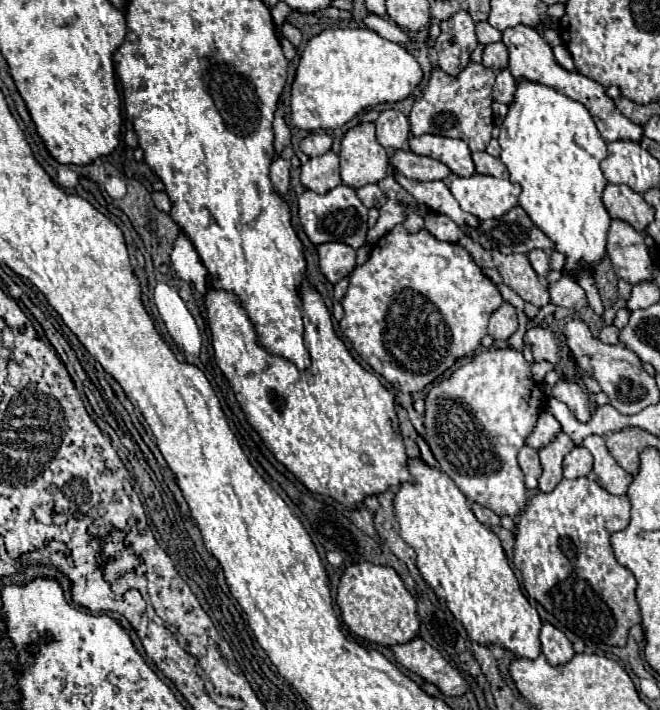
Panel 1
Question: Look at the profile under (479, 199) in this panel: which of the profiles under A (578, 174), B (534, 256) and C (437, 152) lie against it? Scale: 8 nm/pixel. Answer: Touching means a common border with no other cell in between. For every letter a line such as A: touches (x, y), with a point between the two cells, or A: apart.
A: touches (520, 188)
B: apart
C: touches (464, 176)

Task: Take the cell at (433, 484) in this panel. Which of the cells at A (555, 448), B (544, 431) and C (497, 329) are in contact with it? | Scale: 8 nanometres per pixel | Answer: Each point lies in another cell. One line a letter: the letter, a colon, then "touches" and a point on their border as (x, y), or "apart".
A: apart
B: apart
C: apart

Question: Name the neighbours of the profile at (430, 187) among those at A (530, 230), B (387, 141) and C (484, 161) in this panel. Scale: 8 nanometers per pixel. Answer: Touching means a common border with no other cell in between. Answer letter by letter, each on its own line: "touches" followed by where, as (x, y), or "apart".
A: touches (471, 225)
B: apart
C: apart

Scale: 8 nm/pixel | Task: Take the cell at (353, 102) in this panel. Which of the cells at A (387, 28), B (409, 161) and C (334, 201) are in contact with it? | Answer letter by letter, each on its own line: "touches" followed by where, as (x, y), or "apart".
A: touches (384, 37)
B: apart
C: apart

